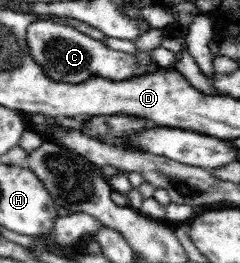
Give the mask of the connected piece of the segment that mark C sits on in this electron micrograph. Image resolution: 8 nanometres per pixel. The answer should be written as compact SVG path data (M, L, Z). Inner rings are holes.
M37 18L32 25L28 26L26 32L31 56L44 67L44 73L54 81L79 83L93 76L123 81L160 69L156 63L152 68L139 66L136 54L112 50L106 47L104 42L94 40L74 27L56 24L43 18Z

